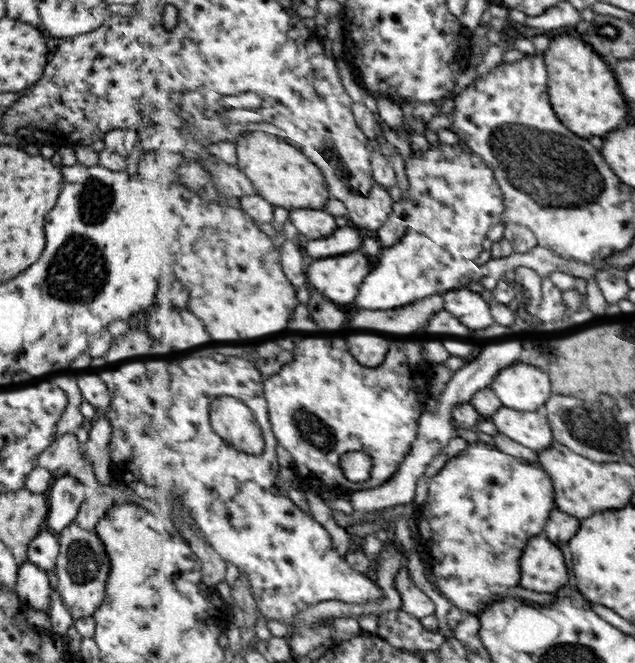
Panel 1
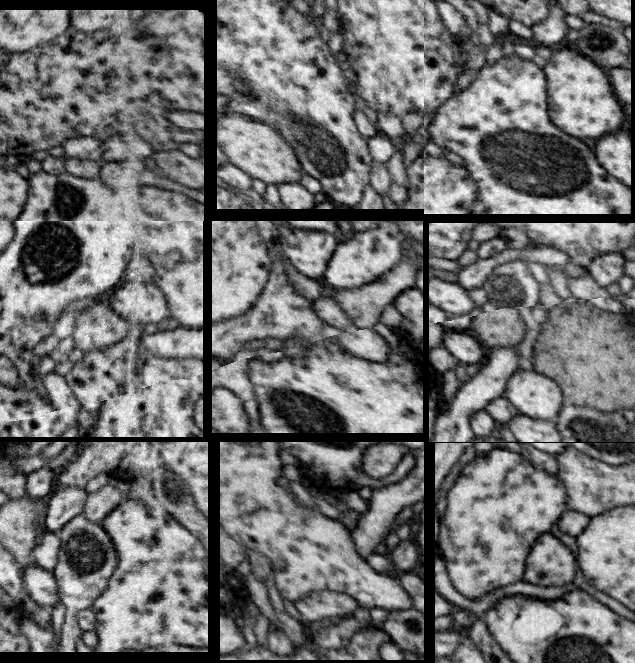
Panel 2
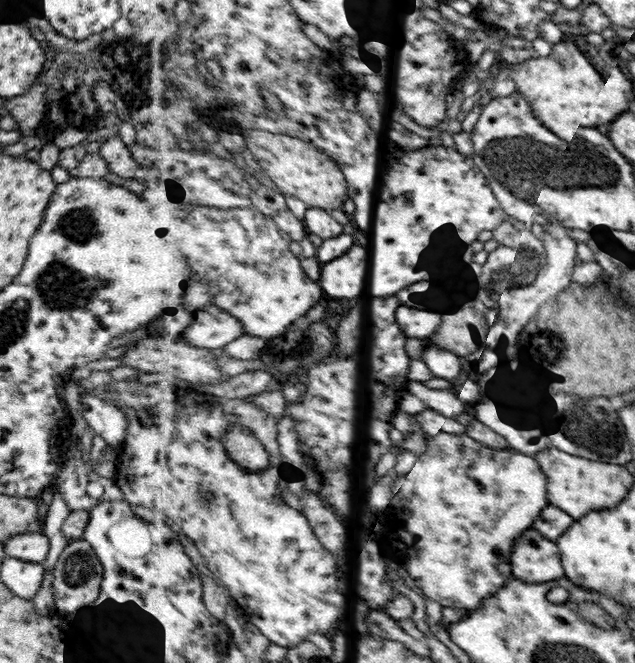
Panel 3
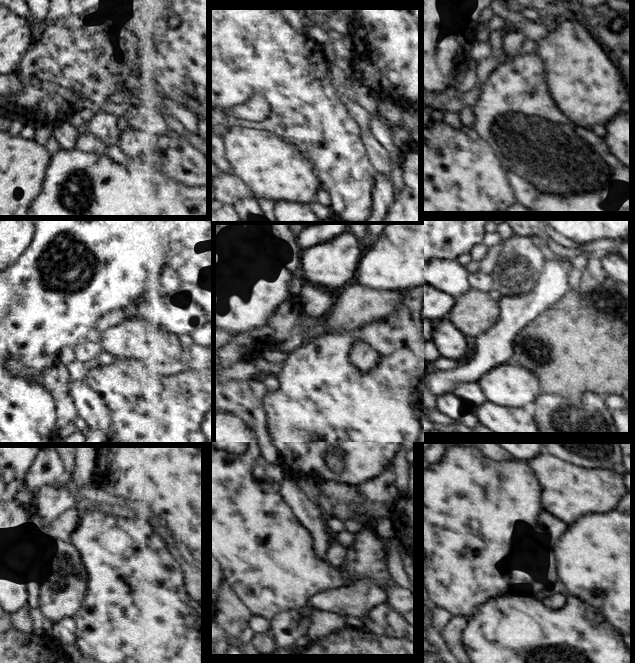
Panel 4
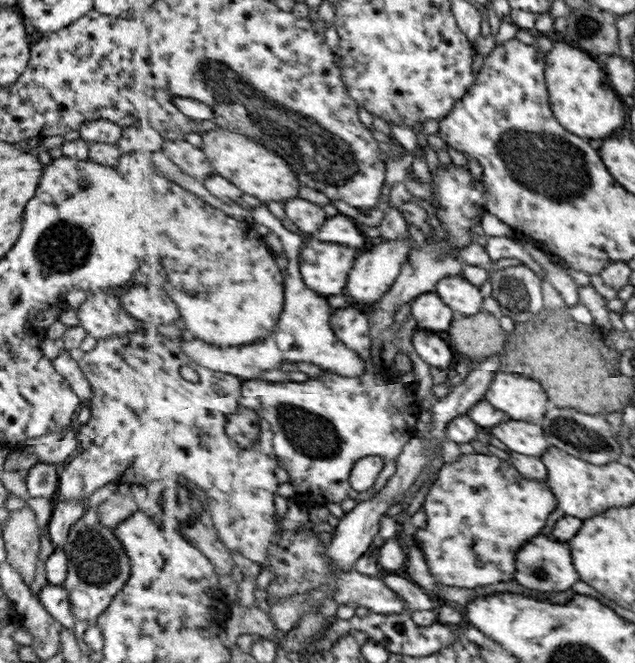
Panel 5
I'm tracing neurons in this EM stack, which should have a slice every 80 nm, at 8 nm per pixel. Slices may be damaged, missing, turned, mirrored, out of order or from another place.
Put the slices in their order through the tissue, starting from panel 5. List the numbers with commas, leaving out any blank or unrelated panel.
5, 2, 1, 4, 3

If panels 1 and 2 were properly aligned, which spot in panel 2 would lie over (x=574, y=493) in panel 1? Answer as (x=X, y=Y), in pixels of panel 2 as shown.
(x=588, y=494)

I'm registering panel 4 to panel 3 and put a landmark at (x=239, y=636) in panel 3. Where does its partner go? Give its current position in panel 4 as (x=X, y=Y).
(x=226, y=609)

